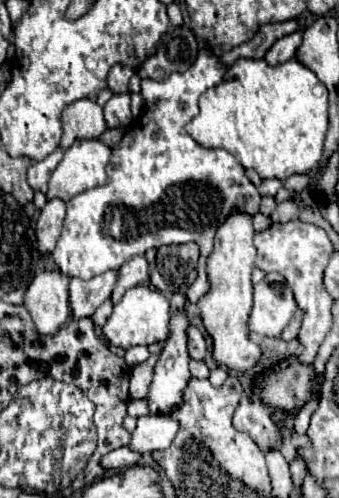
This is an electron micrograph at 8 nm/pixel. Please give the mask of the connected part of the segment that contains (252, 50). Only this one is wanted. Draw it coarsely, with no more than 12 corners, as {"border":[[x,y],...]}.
{"border":[[298,21],[262,25],[244,45],[222,53],[230,67],[238,57],[260,59],[280,37],[298,29]]}

